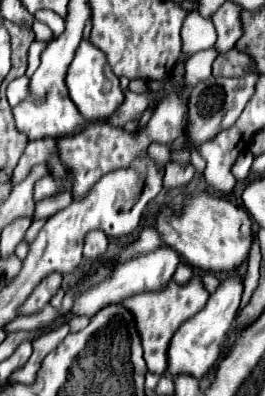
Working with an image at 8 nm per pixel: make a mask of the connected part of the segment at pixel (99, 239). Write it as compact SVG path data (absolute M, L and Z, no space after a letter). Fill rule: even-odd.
M90 232L90 236L86 236L84 240L84 258L96 260L102 258L108 246L108 238L104 232Z

